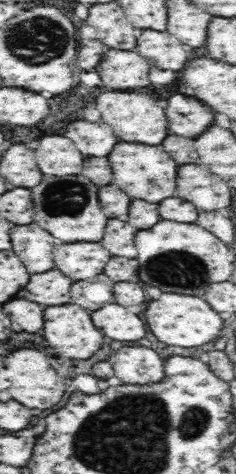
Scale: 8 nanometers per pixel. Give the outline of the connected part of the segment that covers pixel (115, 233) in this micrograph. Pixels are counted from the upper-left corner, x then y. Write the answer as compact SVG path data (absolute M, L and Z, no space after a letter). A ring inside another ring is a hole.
M122 218L122 221L120 219L108 219L100 243L108 249L112 256L134 259L138 255L134 239L136 231L138 229L124 221L124 218Z

